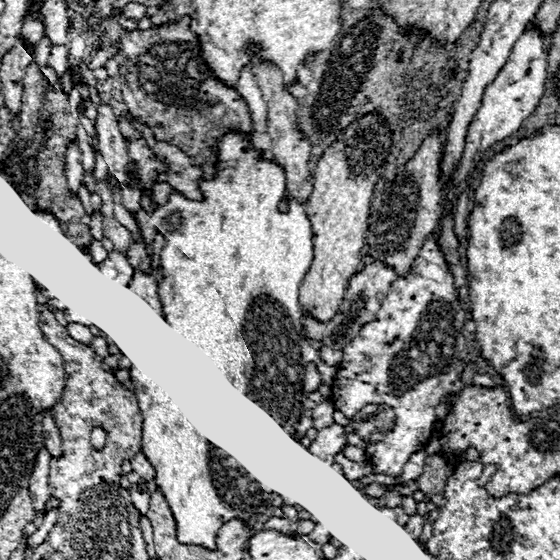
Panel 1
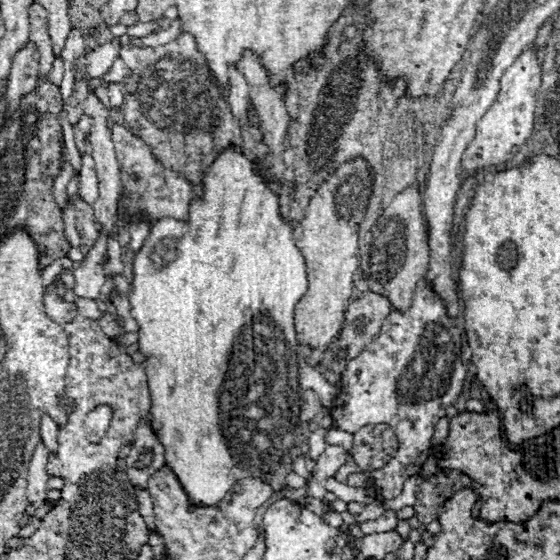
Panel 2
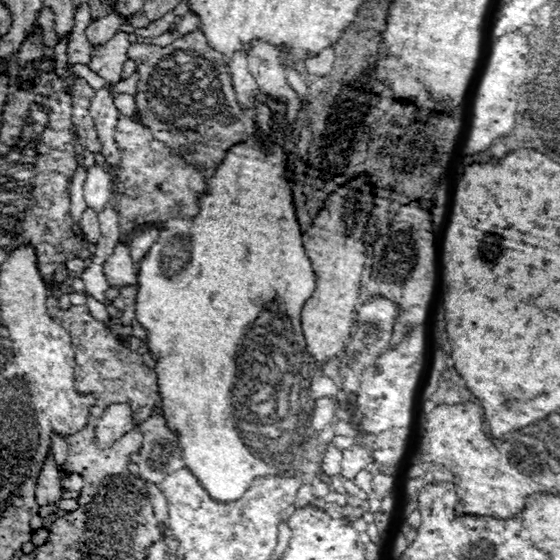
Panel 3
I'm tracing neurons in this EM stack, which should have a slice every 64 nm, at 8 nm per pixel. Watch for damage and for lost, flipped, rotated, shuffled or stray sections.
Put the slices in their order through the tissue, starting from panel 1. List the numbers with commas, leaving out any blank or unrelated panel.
1, 2, 3

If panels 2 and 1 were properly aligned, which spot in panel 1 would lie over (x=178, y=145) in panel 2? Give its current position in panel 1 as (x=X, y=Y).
(x=181, y=120)

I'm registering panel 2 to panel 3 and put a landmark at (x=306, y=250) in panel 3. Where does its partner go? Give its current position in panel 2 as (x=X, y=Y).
(x=299, y=248)

